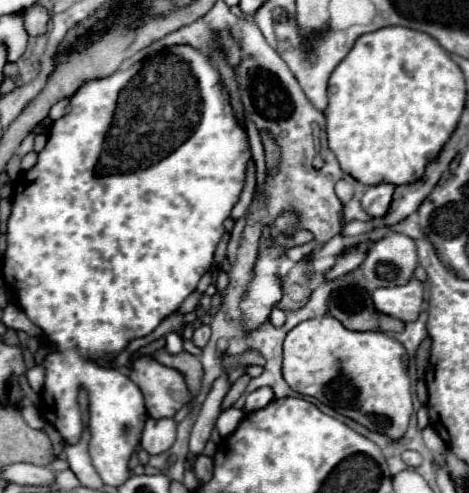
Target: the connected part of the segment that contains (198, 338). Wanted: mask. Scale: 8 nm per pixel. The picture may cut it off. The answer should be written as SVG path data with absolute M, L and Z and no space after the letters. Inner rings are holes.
M201 325L201 327L195 331L195 335L193 335L193 343L195 343L195 347L203 349L203 347L207 345L209 337L211 337L211 329L209 329L207 325Z

